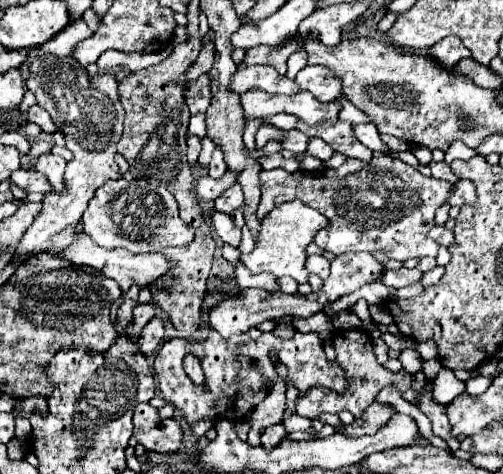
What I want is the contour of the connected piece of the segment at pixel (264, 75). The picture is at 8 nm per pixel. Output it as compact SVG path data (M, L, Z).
M251 65L251 67L239 67L233 75L233 81L229 81L229 87L233 93L241 95L249 89L263 89L269 93L285 93L293 95L301 89L297 89L297 83L293 79L281 77L275 67L271 65Z

